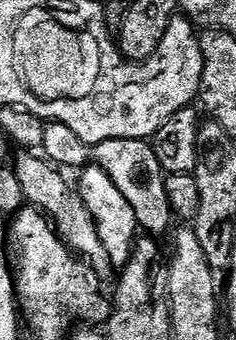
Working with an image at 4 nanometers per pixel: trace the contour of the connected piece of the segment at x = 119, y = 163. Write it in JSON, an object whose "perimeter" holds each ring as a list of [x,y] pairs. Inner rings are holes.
{"perimeter":[[[47,122],[44,128],[44,142],[41,150],[49,162],[67,170],[70,170],[69,168],[82,169],[92,160],[94,165],[109,173],[113,184],[117,184],[117,188],[123,190],[125,200],[129,200],[140,227],[144,231],[147,229],[159,234],[163,230],[165,206],[162,201],[159,201],[160,203],[147,202],[147,186],[145,183],[139,182],[139,146],[141,146],[140,139],[118,138],[117,140],[103,141],[90,150],[87,143],[81,141],[80,137],[68,125],[60,122]],[[89,153],[91,153],[92,158],[89,158]]]}

